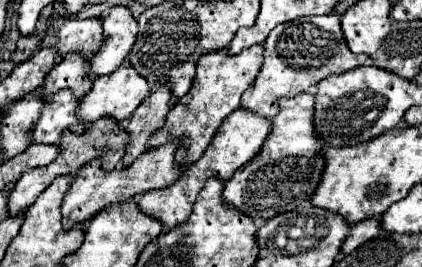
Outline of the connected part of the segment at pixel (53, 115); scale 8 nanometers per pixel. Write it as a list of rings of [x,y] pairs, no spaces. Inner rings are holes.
[[[59,91],[57,95],[53,95],[53,99],[43,107],[41,117],[33,129],[33,143],[57,143],[57,139],[61,137],[63,131],[71,131],[71,133],[83,133],[85,127],[81,127],[81,123],[77,123],[75,117],[75,109],[77,109],[77,99],[73,99],[73,95],[69,95],[69,91]]]

